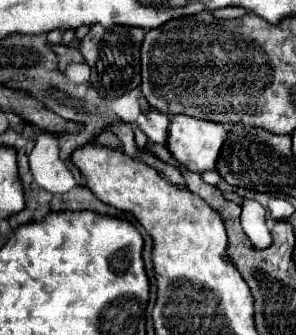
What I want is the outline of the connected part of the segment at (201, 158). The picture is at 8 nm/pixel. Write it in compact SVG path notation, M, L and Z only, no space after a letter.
M186 115L170 117L168 151L190 171L214 171L226 141L226 127L220 123Z

